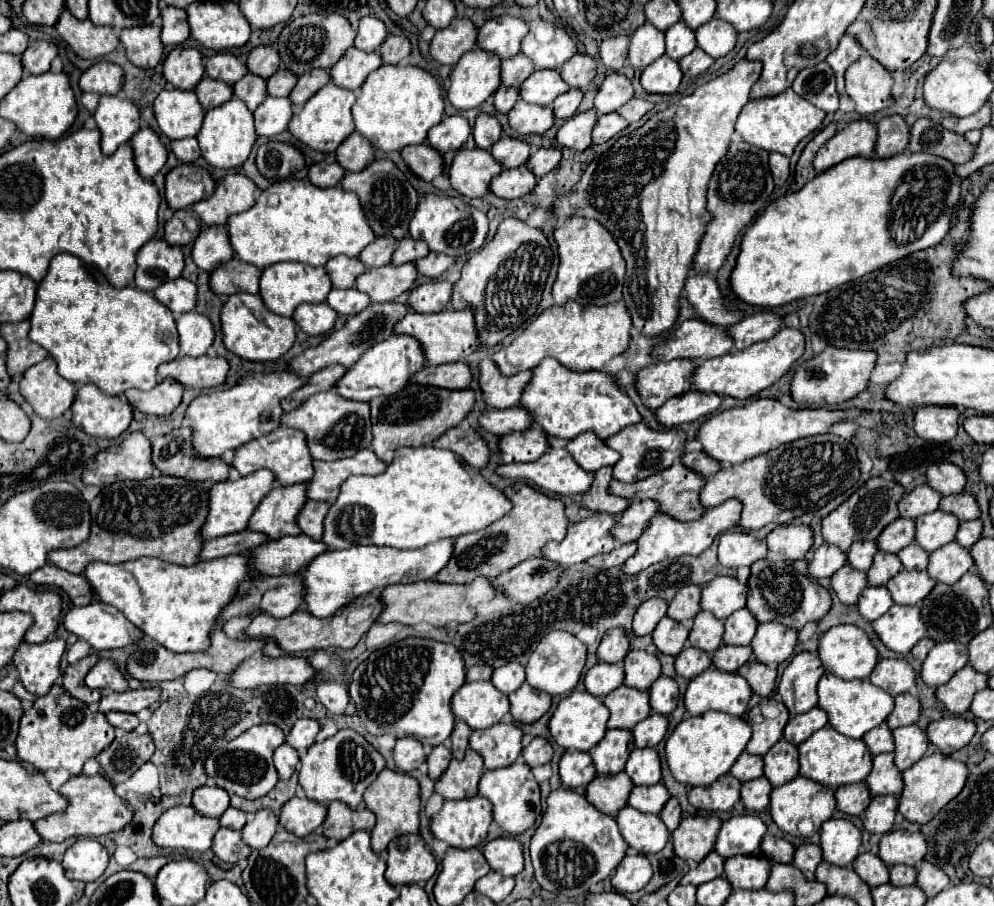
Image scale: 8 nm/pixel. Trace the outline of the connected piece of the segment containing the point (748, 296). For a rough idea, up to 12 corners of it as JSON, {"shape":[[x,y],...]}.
{"shape":[[931,153],[851,157],[743,233],[733,295],[775,309],[937,245]]}

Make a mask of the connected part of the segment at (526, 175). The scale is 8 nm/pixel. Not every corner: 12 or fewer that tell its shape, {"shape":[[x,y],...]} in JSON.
{"shape":[[527,165],[503,169],[491,181],[501,199],[531,193],[537,177]]}

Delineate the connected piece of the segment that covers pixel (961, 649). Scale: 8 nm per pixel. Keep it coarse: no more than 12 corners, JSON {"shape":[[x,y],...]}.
{"shape":[[937,643],[921,679],[945,685],[969,659],[967,645]]}

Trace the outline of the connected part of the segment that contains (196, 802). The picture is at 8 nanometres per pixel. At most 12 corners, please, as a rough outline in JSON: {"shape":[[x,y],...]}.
{"shape":[[203,785],[193,793],[193,807],[205,817],[221,817],[229,793]]}

